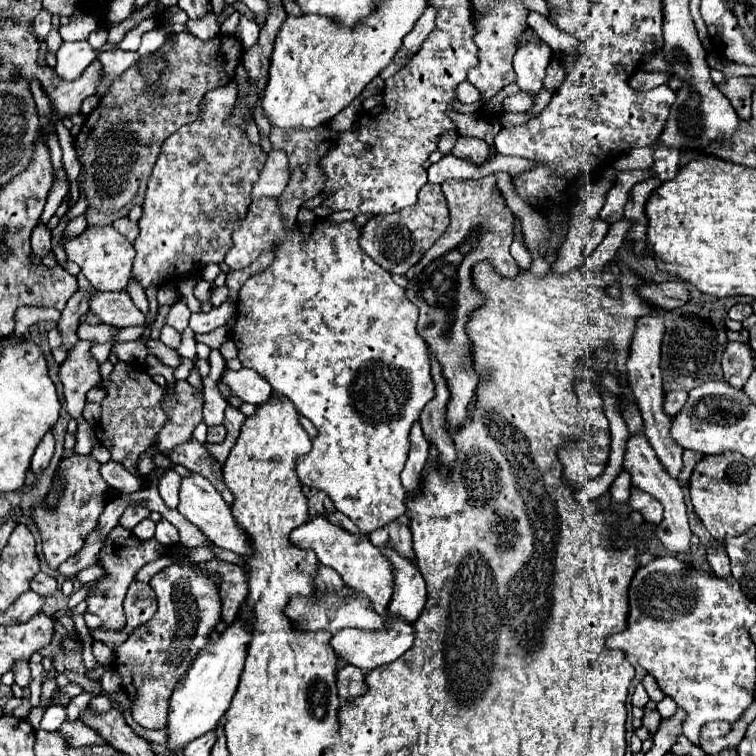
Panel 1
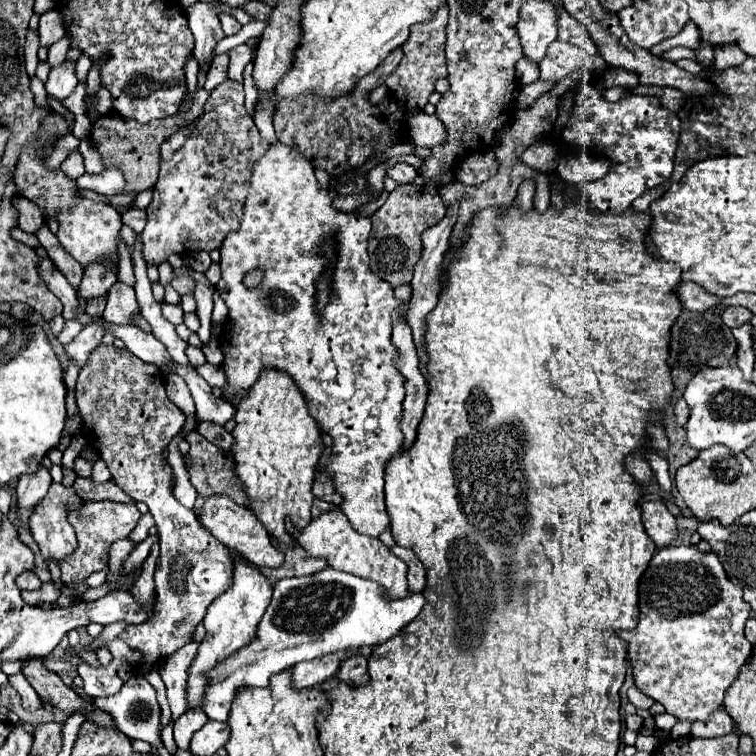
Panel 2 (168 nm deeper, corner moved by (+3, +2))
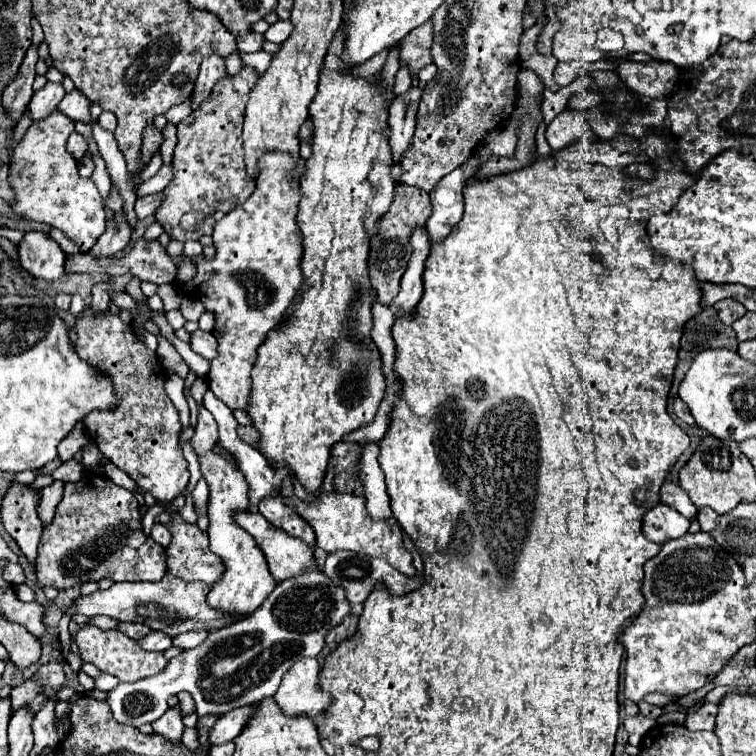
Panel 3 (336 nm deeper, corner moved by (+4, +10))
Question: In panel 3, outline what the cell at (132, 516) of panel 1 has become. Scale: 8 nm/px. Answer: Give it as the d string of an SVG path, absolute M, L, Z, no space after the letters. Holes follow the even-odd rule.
M84 471L78 483L64 483L62 501L52 523L44 527L38 553L36 577L42 589L70 589L86 581L100 581L102 577L112 581L160 581L168 571L164 547L158 545L152 537L144 535L138 499L130 491L114 485L104 473L94 471Z

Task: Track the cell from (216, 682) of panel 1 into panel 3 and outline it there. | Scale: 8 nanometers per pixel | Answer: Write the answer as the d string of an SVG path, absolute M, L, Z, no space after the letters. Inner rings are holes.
M210 449L202 455L198 455L198 463L200 463L202 479L210 487L210 501L208 501L210 549L224 563L222 577L212 585L212 589L208 593L208 603L216 609L226 611L226 613L246 617L248 613L254 613L264 603L264 599L272 593L272 589L276 587L276 581L268 571L266 557L262 555L262 549L254 541L254 537L250 533L246 533L234 521L234 515L238 511L250 509L250 505L248 505L250 503L250 499L248 499L250 487L248 487L244 473L240 471L236 459L230 453L220 455L216 449Z

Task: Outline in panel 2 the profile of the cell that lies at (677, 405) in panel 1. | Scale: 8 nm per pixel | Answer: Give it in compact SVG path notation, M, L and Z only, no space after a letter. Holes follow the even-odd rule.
M679 399L679 401L675 403L673 413L675 413L675 421L677 421L679 425L685 425L685 423L687 423L687 417L689 417L689 407L687 407L685 399Z

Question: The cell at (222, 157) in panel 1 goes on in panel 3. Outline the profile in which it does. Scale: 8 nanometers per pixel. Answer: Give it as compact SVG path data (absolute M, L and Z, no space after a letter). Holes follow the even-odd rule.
M244 67L238 75L218 81L212 97L178 125L178 145L172 159L174 179L164 189L166 201L156 213L156 221L164 225L172 239L184 243L212 235L214 225L254 193L254 183L248 179L244 165L242 125L246 101L258 77L252 67Z

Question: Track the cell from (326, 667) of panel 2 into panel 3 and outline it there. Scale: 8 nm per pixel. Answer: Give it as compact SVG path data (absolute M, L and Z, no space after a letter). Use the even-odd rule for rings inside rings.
M303 657L286 673L274 701L286 717L310 717L316 721L330 705L330 693L319 683L320 665L316 658Z

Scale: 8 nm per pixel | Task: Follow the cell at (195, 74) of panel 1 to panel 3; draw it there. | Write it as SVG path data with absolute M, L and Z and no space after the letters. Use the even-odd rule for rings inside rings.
M148 125L146 133L144 133L144 145L142 145L142 161L144 161L144 165L150 163L154 151L160 147L160 143L162 143L160 131L154 125Z

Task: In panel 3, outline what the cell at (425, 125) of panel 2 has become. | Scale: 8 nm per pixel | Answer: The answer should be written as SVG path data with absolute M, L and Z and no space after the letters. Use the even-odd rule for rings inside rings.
M406 65L400 67L400 71L396 73L396 83L394 83L394 93L402 95L412 87L412 79L410 79L410 71Z

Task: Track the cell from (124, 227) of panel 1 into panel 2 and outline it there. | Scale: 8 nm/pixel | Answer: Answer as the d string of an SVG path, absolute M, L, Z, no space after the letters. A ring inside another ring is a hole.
M129 209L121 215L123 223L129 225L135 233L141 233L145 227L145 209Z

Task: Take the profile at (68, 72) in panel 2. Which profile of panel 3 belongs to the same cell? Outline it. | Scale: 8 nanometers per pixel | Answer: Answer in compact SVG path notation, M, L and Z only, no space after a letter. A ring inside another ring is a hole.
M46 83L40 91L34 93L34 97L32 97L30 105L28 105L32 121L42 121L50 113L54 113L56 107L58 107L58 103L62 101L62 97L64 97L64 87L62 85L50 85L50 83Z

